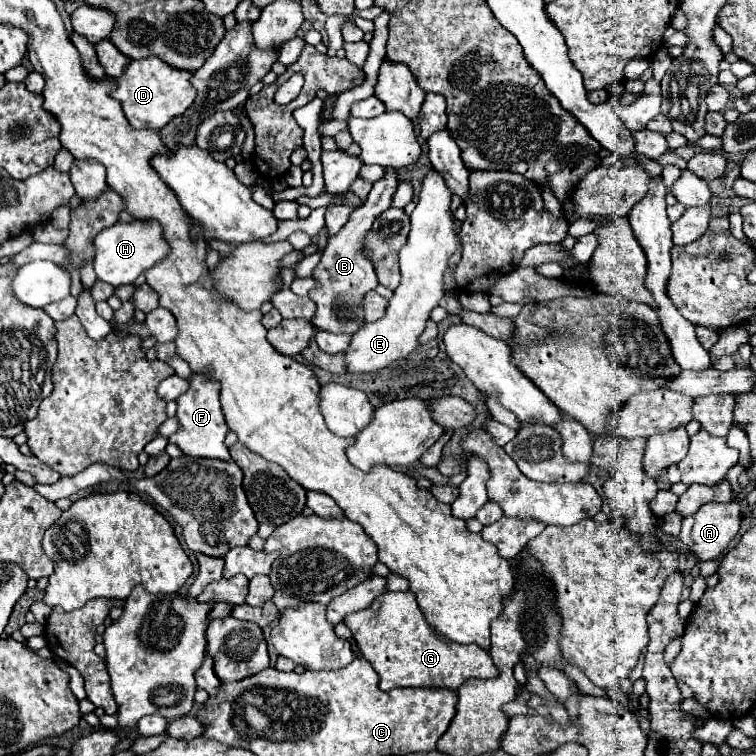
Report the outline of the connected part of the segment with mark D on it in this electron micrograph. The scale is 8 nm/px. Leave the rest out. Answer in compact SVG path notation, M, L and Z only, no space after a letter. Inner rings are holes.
M154 57L130 61L126 73L116 79L118 89L114 91L114 99L122 103L126 119L132 127L160 131L174 117L184 115L184 111L194 103L196 91L194 87L190 87L190 75L192 73L170 67L168 63L162 63L162 59Z

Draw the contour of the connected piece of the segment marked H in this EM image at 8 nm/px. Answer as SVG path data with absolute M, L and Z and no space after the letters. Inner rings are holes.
M134 219L130 223L116 223L112 227L102 229L96 235L96 255L94 255L94 269L100 281L106 281L114 287L130 285L134 279L154 267L158 261L162 261L168 255L168 243L162 239L162 227L158 223L142 223L140 219Z

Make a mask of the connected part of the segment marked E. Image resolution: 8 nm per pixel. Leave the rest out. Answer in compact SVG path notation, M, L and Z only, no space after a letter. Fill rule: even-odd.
M430 171L418 195L416 209L410 215L412 227L406 245L400 249L400 271L402 281L388 303L386 315L374 323L366 323L358 333L352 335L352 343L344 353L348 373L376 373L396 361L406 359L418 347L418 335L426 329L430 311L444 297L444 271L448 269L448 259L458 249L458 235L454 217L450 213L450 189L442 179L442 173Z

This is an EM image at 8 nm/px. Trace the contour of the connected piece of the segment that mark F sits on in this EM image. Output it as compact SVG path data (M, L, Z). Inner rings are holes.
M194 373L190 375L190 387L184 395L178 397L178 425L180 429L168 437L170 443L176 443L182 453L190 455L190 457L214 457L214 459L232 459L224 439L228 433L226 427L226 419L222 413L222 405L220 405L220 385L216 381L212 381L206 373Z

